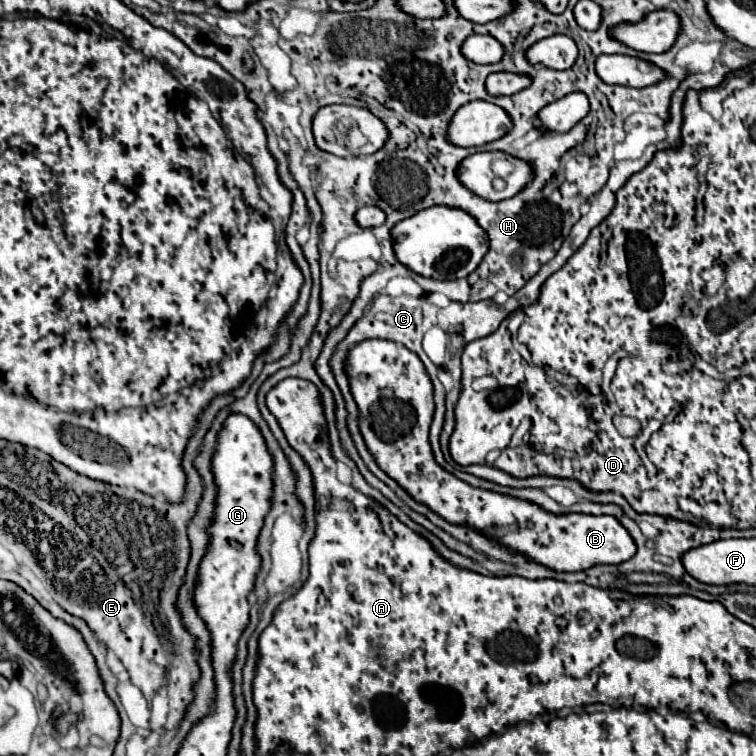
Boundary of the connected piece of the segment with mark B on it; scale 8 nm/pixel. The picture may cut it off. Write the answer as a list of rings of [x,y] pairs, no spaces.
[[[365,339],[349,349],[345,357],[345,373],[349,379],[349,387],[353,393],[353,399],[359,409],[359,429],[365,439],[365,445],[369,453],[373,455],[375,463],[391,477],[395,479],[415,501],[427,505],[431,511],[435,511],[439,517],[453,525],[467,525],[475,529],[477,533],[485,535],[487,539],[515,551],[521,555],[527,555],[527,559],[545,565],[553,571],[585,571],[595,565],[617,565],[627,559],[631,559],[637,551],[631,535],[617,523],[615,517],[609,515],[583,515],[583,513],[569,513],[569,515],[553,515],[543,511],[541,507],[533,507],[533,503],[525,503],[515,497],[499,495],[485,489],[475,489],[467,485],[465,481],[459,481],[451,473],[443,471],[431,453],[429,445],[429,425],[433,419],[433,385],[429,375],[423,369],[423,363],[417,355],[413,355],[407,347],[401,347],[399,343],[389,343],[385,339]]]

